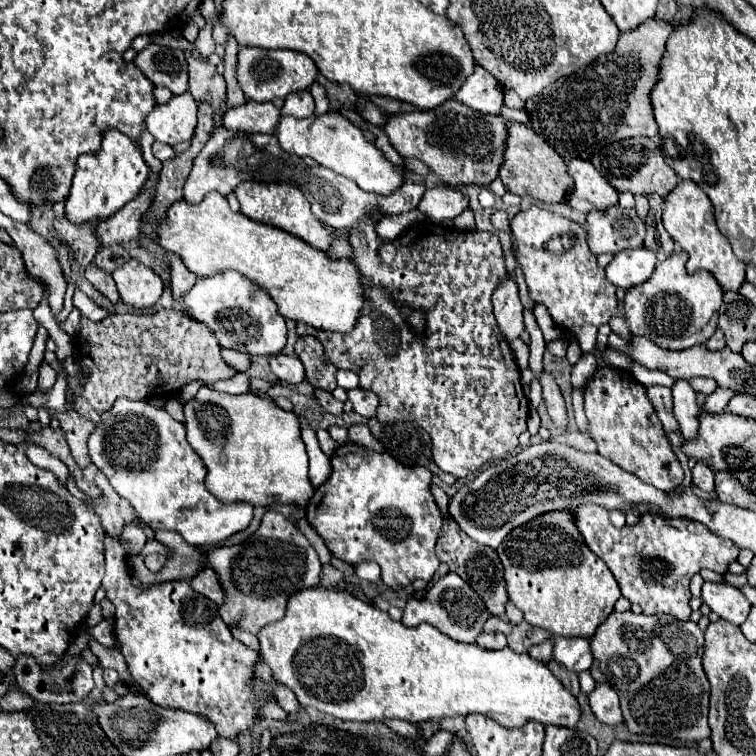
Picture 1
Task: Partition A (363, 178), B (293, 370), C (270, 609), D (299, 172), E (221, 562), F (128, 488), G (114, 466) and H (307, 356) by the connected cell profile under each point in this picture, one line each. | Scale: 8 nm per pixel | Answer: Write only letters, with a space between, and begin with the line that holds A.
A
B
C E
D
F G
H

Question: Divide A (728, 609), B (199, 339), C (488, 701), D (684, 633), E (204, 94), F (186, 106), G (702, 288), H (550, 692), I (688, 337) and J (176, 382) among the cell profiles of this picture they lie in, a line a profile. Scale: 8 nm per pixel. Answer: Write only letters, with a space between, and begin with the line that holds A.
A
B J
C H
D
E
F
G I

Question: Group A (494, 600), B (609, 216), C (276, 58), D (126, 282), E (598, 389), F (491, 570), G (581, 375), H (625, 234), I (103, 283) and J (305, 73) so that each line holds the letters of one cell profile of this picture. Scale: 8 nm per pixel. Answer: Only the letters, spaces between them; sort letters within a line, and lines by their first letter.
A F
B H
C J
D
E
G
I

